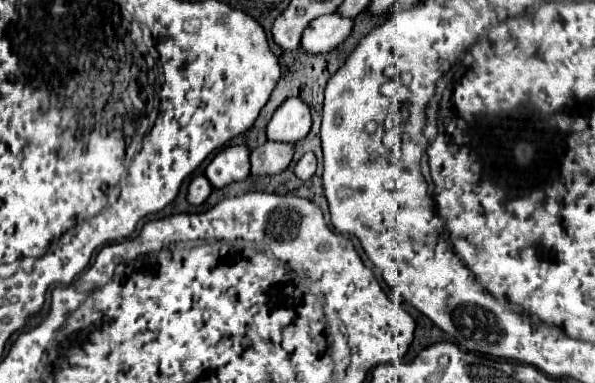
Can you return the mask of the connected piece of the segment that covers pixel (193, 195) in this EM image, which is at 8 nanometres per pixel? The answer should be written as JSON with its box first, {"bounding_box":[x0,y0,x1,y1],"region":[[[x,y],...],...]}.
{"bounding_box":[187,175,211,205],"region":[[[197,175],[193,177],[193,181],[189,183],[189,189],[187,189],[187,201],[189,205],[203,205],[205,199],[211,195],[211,183],[207,181],[205,175]]]}

